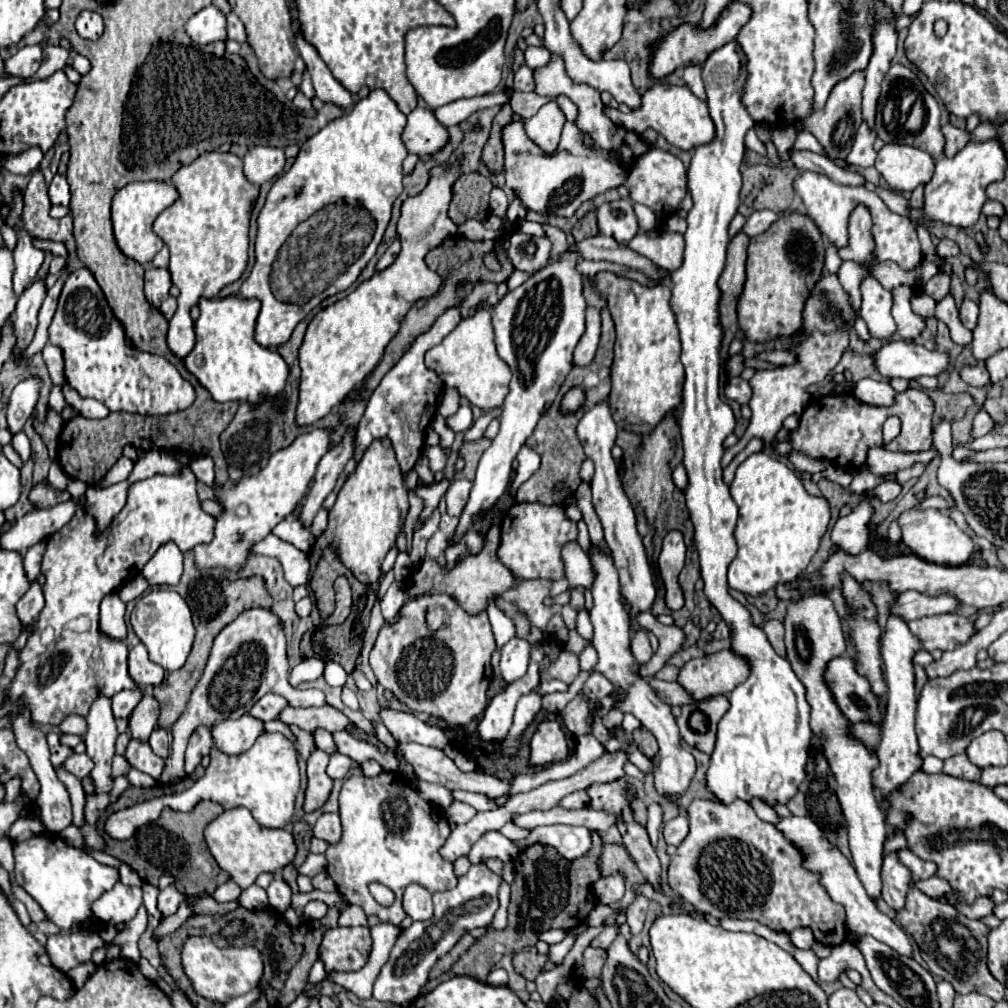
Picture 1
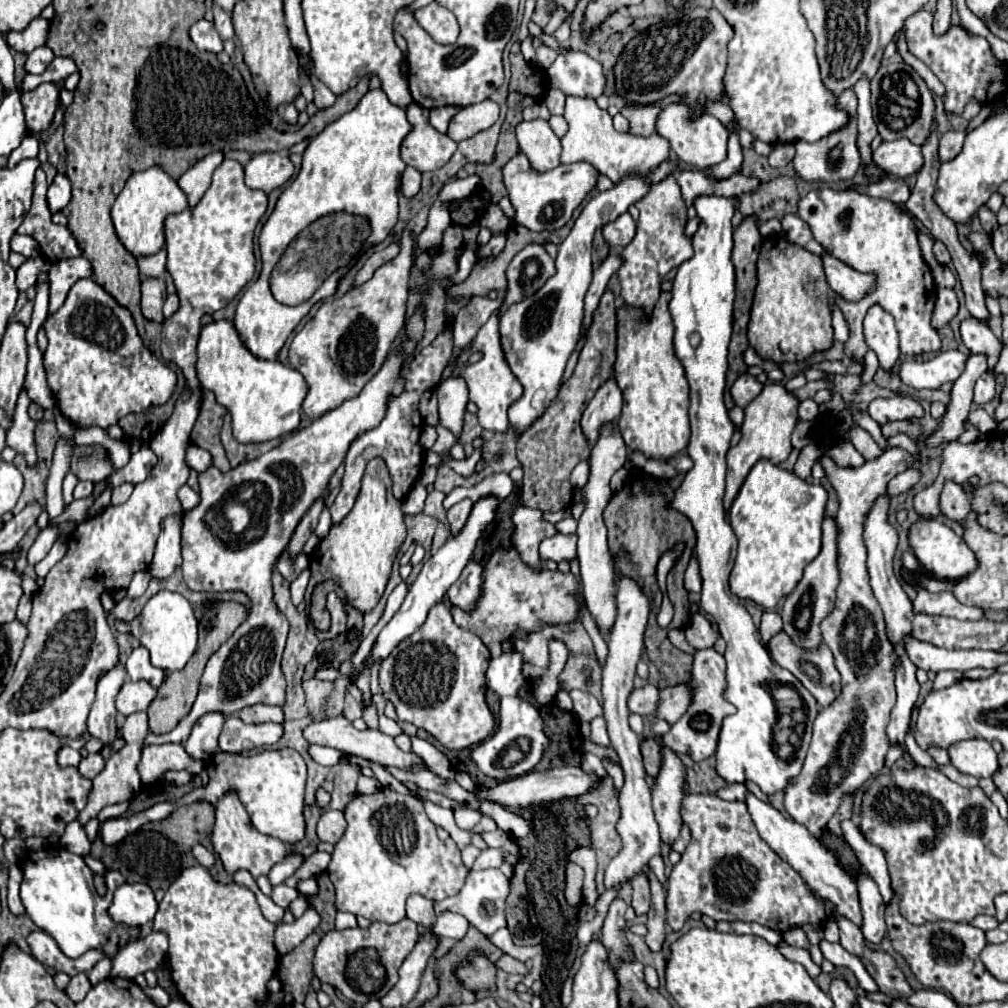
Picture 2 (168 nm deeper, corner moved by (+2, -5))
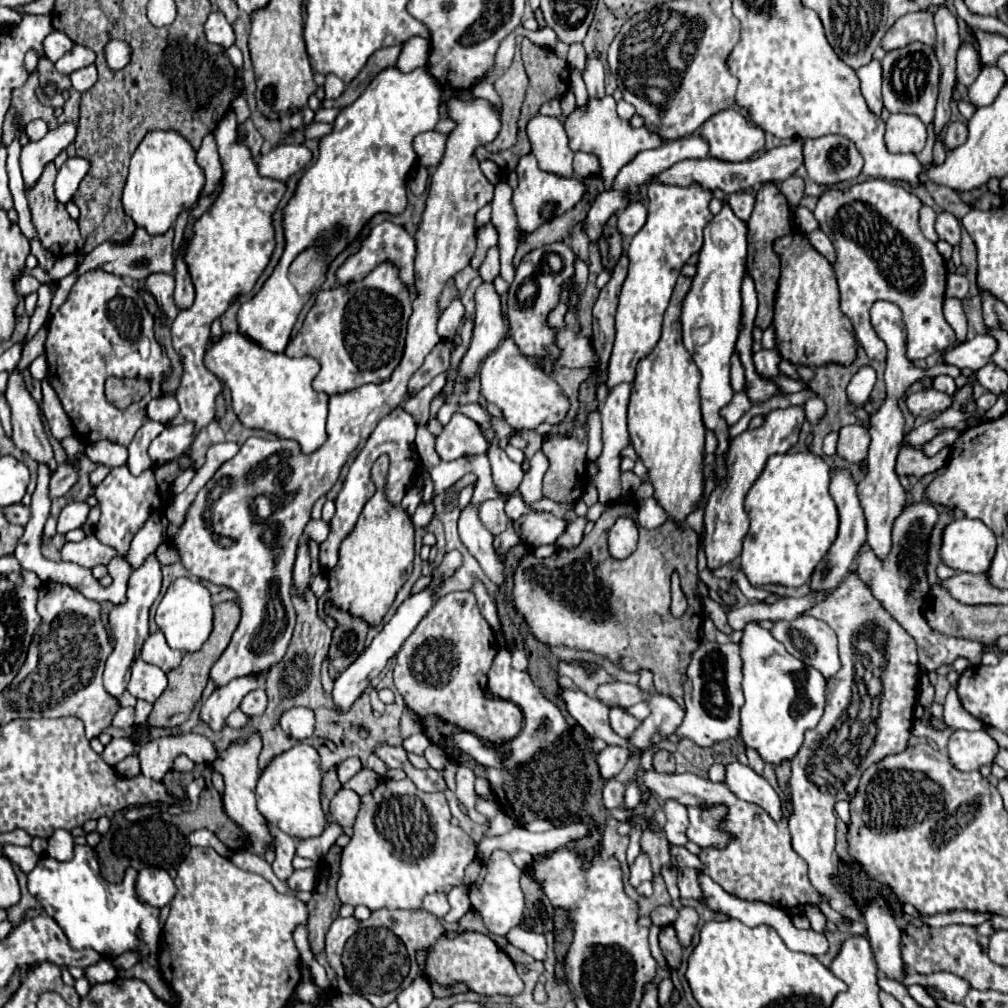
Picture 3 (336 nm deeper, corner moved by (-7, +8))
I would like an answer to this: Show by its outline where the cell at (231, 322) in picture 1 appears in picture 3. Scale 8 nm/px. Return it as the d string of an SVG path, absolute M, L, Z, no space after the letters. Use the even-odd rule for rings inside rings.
M223 334L223 338L215 344L209 344L205 354L205 366L231 390L233 410L237 418L247 428L259 428L267 430L279 438L295 440L299 442L299 448L303 454L311 454L319 450L327 440L325 420L327 420L327 402L329 396L325 392L315 392L311 382L319 372L319 362L315 358L289 358L285 354L273 354L265 348L261 348L257 342L237 334Z

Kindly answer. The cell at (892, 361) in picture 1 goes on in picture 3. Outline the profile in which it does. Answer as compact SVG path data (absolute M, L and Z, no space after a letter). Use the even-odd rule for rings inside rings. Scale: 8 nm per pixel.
M981 334L981 336L975 336L973 340L967 340L963 344L949 348L943 354L943 360L945 360L945 364L959 366L961 370L963 368L979 370L991 362L995 348L997 348L995 338L991 334Z

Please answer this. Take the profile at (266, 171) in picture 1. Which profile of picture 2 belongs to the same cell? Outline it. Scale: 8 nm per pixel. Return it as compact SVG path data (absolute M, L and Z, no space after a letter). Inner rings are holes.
M258 153L244 167L246 185L270 193L272 189L282 187L294 173L294 165L284 153Z

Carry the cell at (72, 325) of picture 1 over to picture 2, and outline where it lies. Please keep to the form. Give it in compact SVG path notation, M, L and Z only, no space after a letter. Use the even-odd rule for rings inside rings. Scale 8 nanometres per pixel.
M90 277L78 279L64 305L44 323L46 337L48 337L48 349L44 353L44 367L48 385L60 405L60 411L64 417L76 425L98 425L106 429L108 425L114 425L120 417L128 413L142 413L148 407L164 405L172 393L176 391L176 373L160 363L142 343L138 337L134 319L128 309L120 307L98 283L94 283Z

